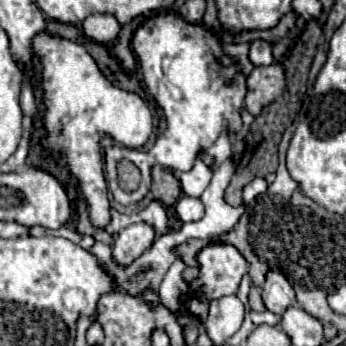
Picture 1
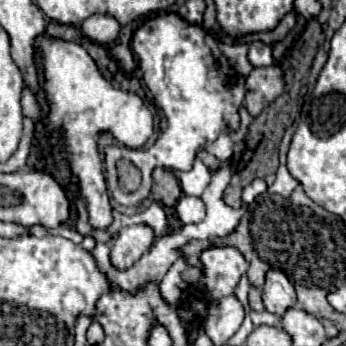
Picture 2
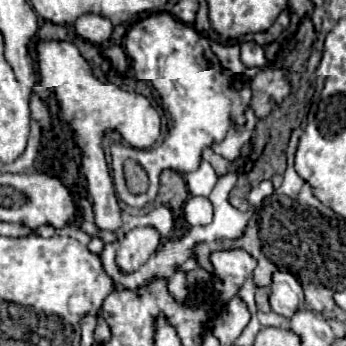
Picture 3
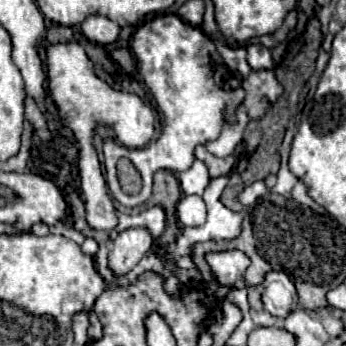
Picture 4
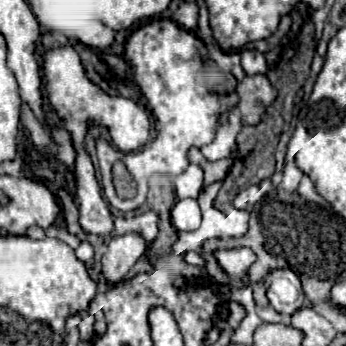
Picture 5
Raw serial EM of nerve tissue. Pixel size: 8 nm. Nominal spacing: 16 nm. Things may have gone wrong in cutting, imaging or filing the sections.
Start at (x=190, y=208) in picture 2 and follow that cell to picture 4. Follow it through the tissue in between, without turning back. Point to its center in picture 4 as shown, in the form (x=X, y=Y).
(x=191, y=211)

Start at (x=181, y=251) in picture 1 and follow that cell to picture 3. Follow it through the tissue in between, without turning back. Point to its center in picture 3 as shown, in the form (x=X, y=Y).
(x=322, y=253)

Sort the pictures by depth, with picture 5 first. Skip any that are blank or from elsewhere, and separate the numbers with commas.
5, 4, 3, 2, 1

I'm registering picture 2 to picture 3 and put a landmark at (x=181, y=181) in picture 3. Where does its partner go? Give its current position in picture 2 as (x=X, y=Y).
(x=174, y=180)

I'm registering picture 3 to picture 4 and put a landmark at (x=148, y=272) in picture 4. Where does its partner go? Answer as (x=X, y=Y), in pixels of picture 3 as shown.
(x=155, y=273)

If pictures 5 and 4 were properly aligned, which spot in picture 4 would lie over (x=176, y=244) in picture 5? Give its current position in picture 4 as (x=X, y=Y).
(x=182, y=240)

